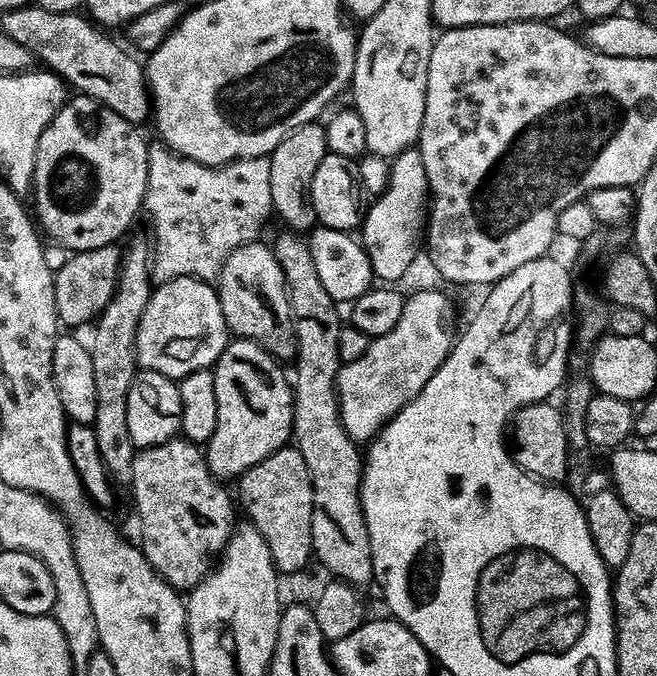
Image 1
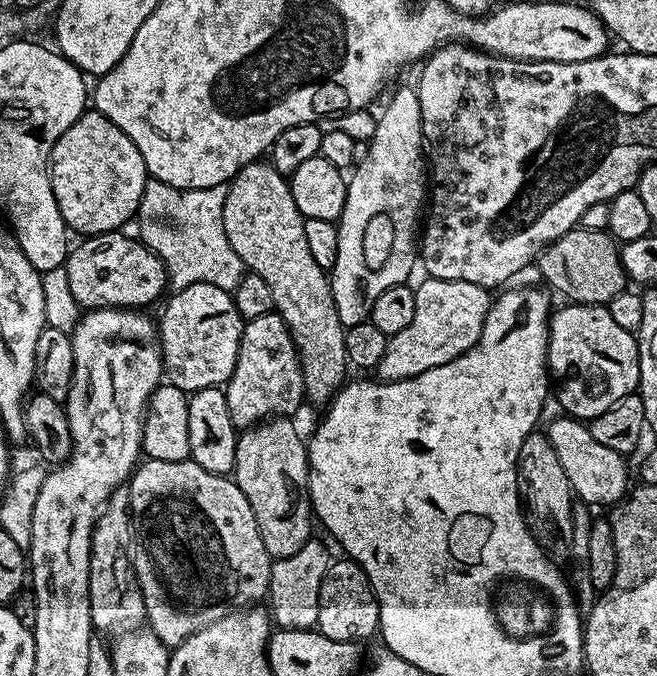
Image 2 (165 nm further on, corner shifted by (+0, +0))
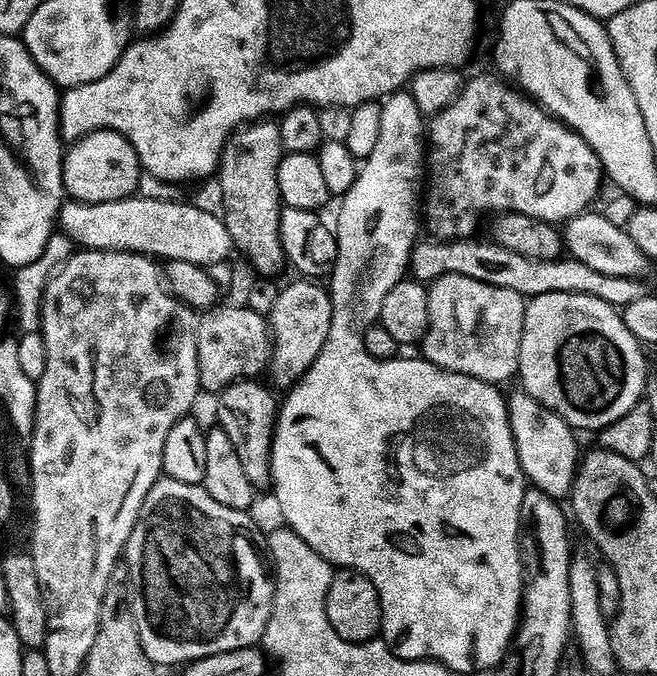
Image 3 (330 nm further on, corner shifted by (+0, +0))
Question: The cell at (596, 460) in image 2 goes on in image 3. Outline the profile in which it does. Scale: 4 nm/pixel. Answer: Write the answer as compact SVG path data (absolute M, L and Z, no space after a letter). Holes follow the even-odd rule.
M515 390L508 392L508 417L518 462L524 471L525 481L539 492L545 492L553 500L560 502L571 493L576 477L576 465L580 462L582 447L576 441L577 433L572 425L562 419L554 410L539 404L529 392Z

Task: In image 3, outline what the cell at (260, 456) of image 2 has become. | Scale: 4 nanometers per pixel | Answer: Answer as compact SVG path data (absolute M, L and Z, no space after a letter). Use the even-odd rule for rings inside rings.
M256 378L236 380L233 384L227 384L215 397L215 423L226 430L234 450L238 450L242 470L256 490L267 489L272 482L272 435L276 429L278 411L278 400L272 397L273 389L267 383L264 385L260 382Z

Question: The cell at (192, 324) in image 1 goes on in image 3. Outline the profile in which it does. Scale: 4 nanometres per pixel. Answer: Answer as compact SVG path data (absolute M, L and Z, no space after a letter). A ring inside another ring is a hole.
M247 306L207 309L199 317L196 337L200 387L205 393L218 394L236 380L259 377L272 358L272 333L268 331L267 319Z

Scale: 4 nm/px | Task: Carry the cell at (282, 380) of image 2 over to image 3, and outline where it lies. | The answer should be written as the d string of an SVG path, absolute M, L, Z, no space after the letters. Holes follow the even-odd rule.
M295 278L281 287L280 293L268 315L268 331L272 333L272 358L268 362L267 375L272 375L271 383L281 390L287 390L310 370L314 358L322 350L322 342L326 342L326 334L330 334L332 321L332 297L327 287L312 278Z

